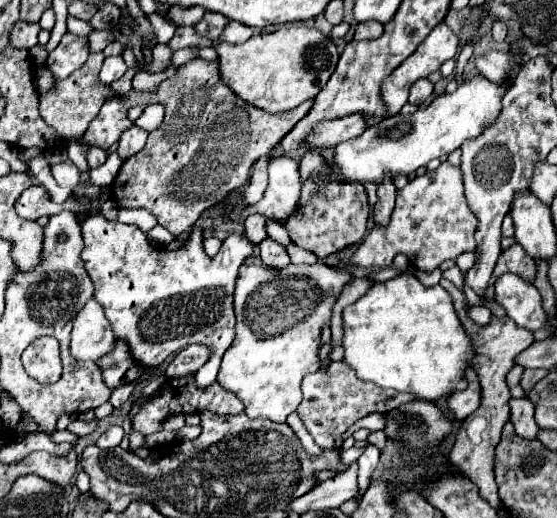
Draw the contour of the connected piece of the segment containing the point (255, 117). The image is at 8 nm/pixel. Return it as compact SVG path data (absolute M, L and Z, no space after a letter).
M195 58L187 64L183 64L173 78L161 82L157 92L131 90L125 98L127 98L127 102L137 102L137 104L163 102L165 120L157 130L153 130L149 134L143 152L137 152L123 162L119 174L111 185L111 198L117 206L145 208L145 210L153 212L157 216L159 224L165 226L175 236L187 232L207 208L221 204L231 192L243 188L249 180L251 164L259 156L267 154L273 148L273 144L277 144L285 136L285 132L289 132L311 108L311 100L307 100L305 104L301 104L285 114L269 114L261 108L245 104L221 80L217 60L209 62L209 60L201 60L201 58Z

